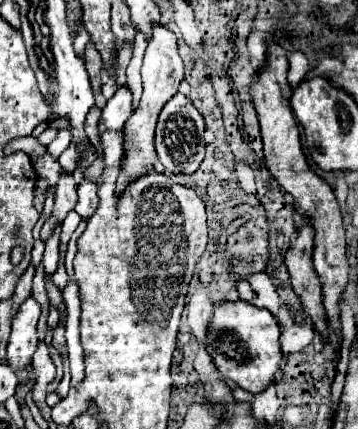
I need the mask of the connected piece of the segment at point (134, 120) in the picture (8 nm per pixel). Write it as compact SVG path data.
M156 24L152 40L150 40L150 44L146 48L144 64L142 64L142 86L144 86L142 100L140 100L138 110L124 124L124 162L122 162L122 172L118 176L118 182L116 182L118 196L134 180L138 180L146 172L154 170L154 162L156 162L154 128L156 128L156 120L158 120L158 114L164 108L164 104L178 92L178 86L180 86L182 78L184 78L184 64L182 64L182 60L178 56L176 36L168 28Z

